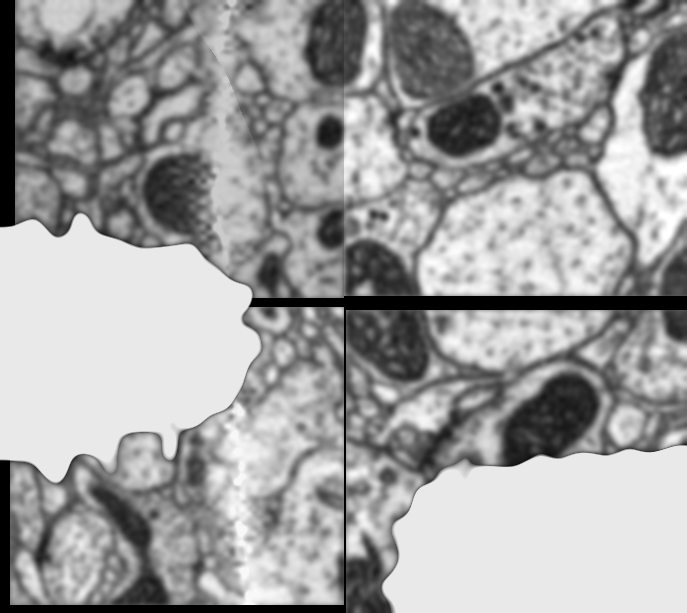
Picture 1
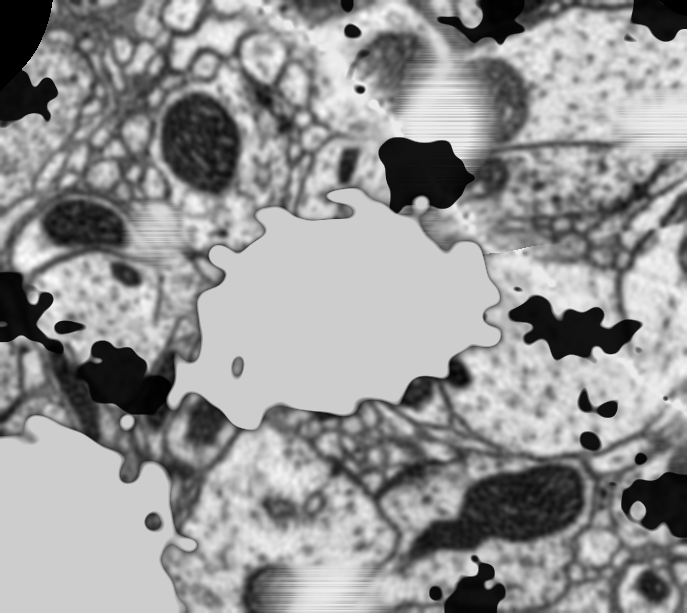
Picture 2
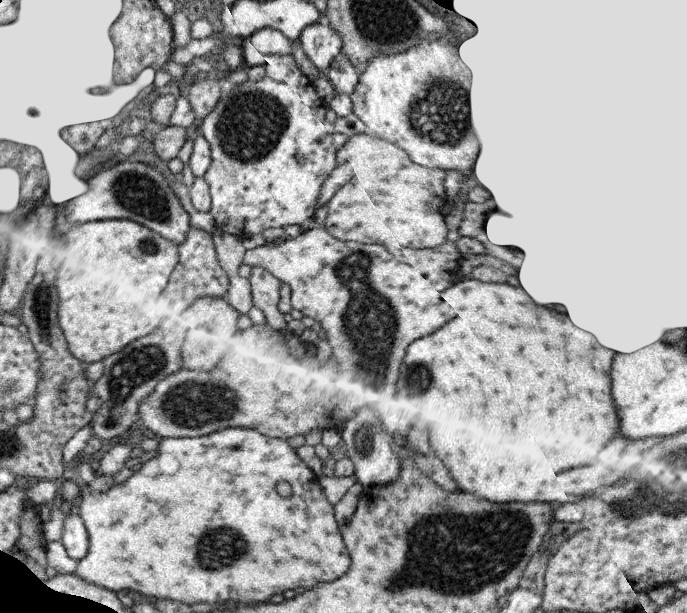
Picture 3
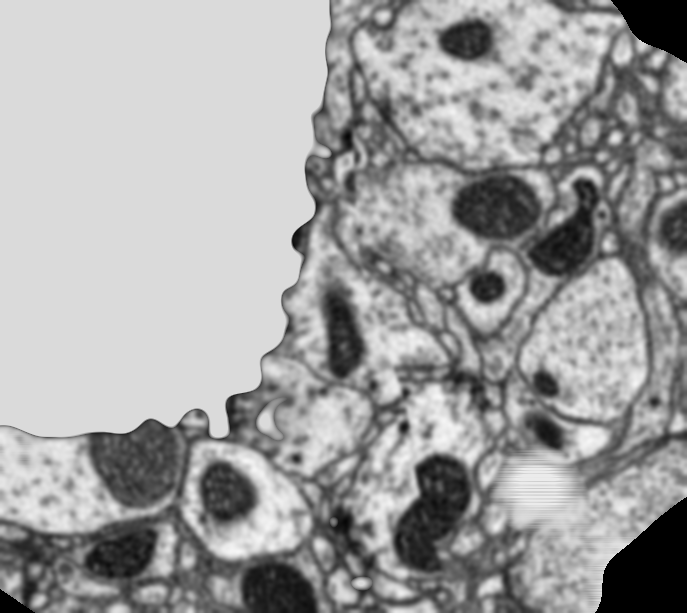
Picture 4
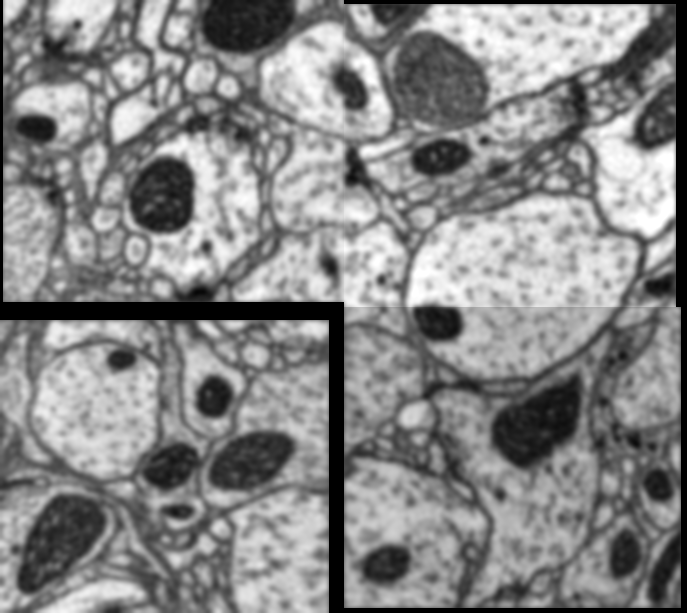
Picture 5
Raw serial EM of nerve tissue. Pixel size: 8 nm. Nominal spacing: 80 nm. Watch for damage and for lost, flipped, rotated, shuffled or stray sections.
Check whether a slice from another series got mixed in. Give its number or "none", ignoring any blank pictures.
none

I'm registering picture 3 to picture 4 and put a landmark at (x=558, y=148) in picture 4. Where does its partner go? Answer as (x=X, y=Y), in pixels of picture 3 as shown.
(x=140, y=453)

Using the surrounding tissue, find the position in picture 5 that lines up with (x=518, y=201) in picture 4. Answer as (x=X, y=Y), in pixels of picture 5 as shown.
(x=227, y=479)

